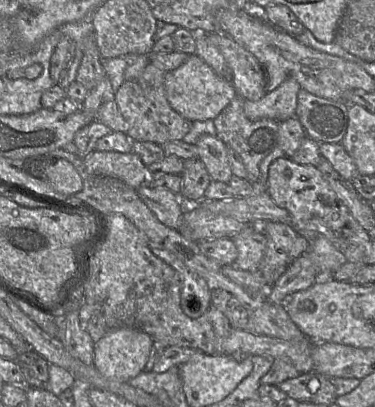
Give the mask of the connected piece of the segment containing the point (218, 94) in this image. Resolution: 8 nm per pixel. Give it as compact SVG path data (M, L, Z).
M196 54L189 55L181 66L166 73L165 92L170 106L191 122L214 120L237 95L232 82L220 78Z

